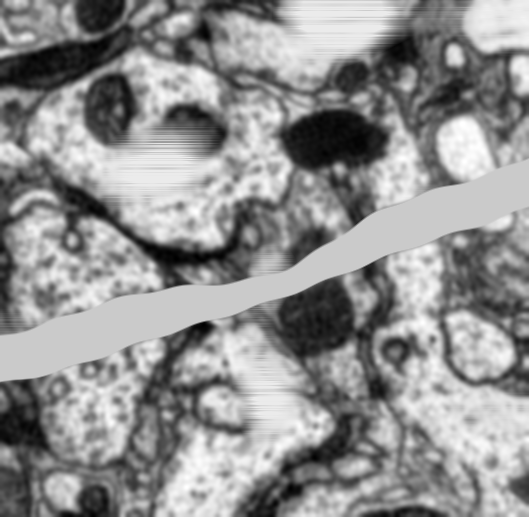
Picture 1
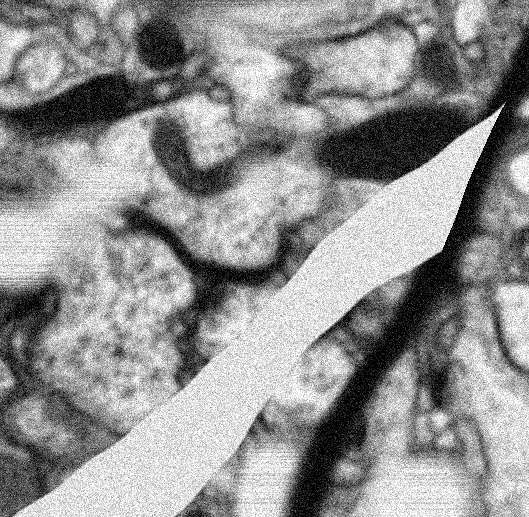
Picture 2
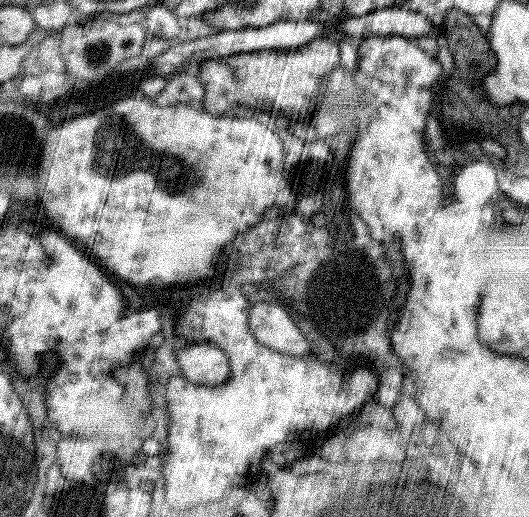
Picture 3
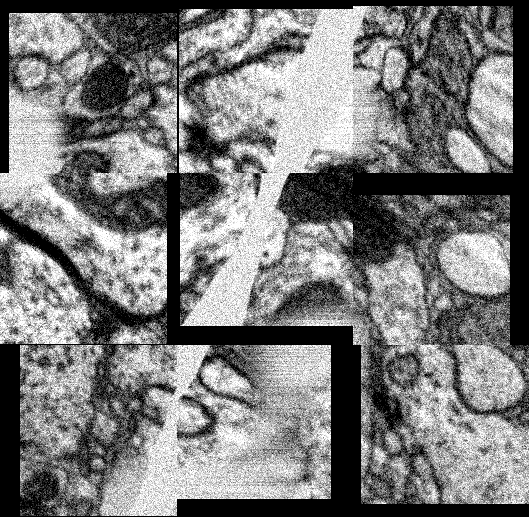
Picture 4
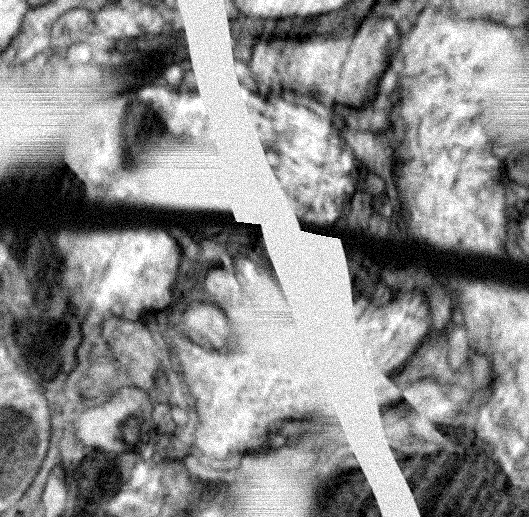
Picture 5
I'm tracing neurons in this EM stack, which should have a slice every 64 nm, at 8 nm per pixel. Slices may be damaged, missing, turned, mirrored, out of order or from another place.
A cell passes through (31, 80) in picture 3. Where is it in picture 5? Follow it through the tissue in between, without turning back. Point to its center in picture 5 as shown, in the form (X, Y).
(63, 73)

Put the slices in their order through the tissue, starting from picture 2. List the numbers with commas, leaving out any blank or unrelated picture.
2, 4, 1, 3, 5

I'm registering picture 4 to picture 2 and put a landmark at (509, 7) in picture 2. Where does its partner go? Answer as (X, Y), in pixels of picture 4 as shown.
(430, 56)

